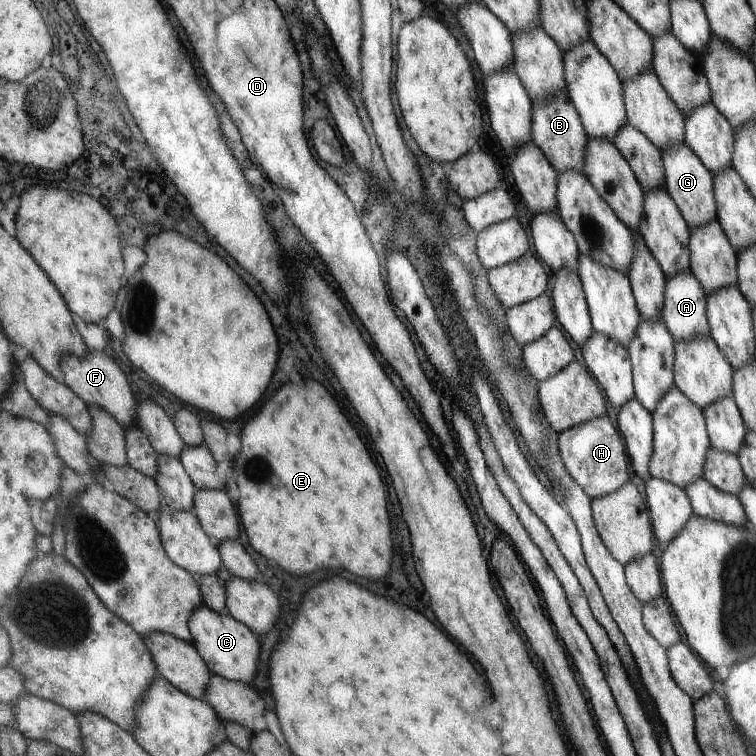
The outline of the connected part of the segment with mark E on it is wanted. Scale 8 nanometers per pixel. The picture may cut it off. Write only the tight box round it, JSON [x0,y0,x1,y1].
[233,380,392,578]

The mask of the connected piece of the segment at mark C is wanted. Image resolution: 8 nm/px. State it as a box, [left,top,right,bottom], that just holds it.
[189,605,260,683]

